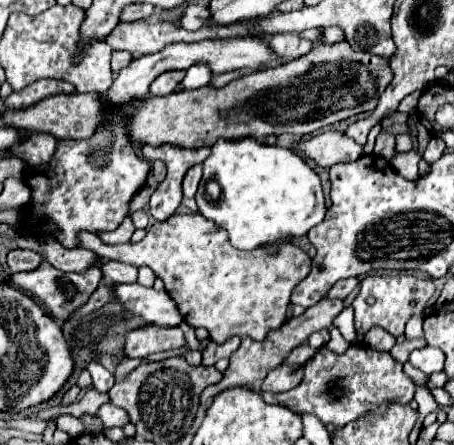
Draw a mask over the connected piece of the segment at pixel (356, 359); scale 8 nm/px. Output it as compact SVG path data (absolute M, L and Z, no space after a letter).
M352 344L346 352L336 354L326 346L320 348L306 364L300 386L288 392L262 392L266 404L280 404L296 414L314 414L324 426L346 426L368 410L386 408L388 402L408 404L414 398L414 382L404 374L402 364L388 352L378 352L364 344Z

